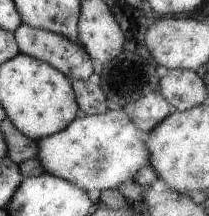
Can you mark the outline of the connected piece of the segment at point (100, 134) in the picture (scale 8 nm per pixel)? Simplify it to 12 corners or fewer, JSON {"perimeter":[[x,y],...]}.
{"perimeter":[[122,108],[38,140],[46,173],[106,192],[151,165]]}

